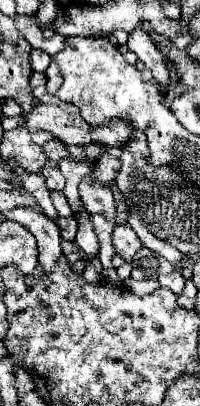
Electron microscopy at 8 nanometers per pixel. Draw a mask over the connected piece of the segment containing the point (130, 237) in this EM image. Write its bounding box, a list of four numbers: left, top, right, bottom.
[113,225,143,263]

